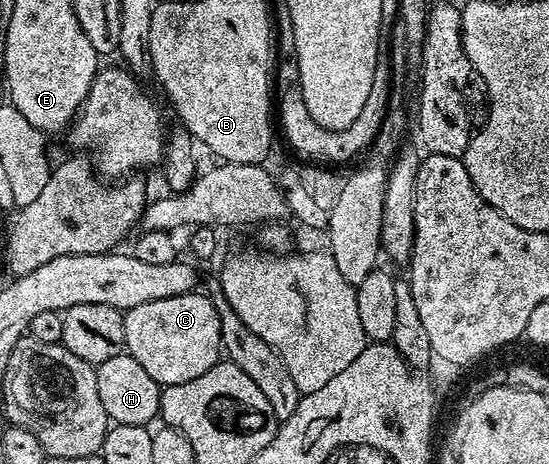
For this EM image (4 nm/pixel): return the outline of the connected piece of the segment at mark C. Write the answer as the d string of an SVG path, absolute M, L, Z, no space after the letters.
M202 291L155 299L153 303L140 303L140 307L125 310L124 339L125 352L156 379L159 387L188 383L188 379L204 375L204 371L218 364L223 352L216 307Z

